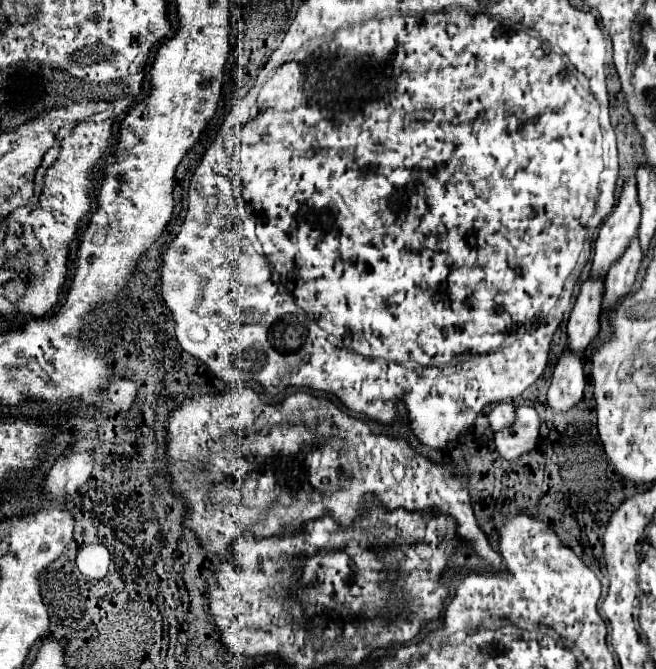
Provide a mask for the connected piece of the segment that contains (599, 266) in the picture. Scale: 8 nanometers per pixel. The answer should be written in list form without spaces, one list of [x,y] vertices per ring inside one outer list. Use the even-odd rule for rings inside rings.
[[[625,179],[623,193],[611,215],[603,221],[599,237],[595,241],[595,257],[591,277],[605,279],[611,265],[625,253],[629,241],[635,237],[639,227],[639,201],[635,179]]]

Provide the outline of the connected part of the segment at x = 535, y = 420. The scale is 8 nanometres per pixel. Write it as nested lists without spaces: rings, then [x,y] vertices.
[[[517,407],[517,421],[507,431],[495,433],[495,445],[501,457],[515,461],[539,445],[539,415],[533,407]]]

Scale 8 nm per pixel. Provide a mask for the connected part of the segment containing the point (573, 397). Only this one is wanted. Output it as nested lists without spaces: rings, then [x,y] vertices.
[[[565,347],[553,371],[547,403],[555,413],[567,413],[583,399],[583,389],[585,389],[585,375],[581,359],[569,347]]]

